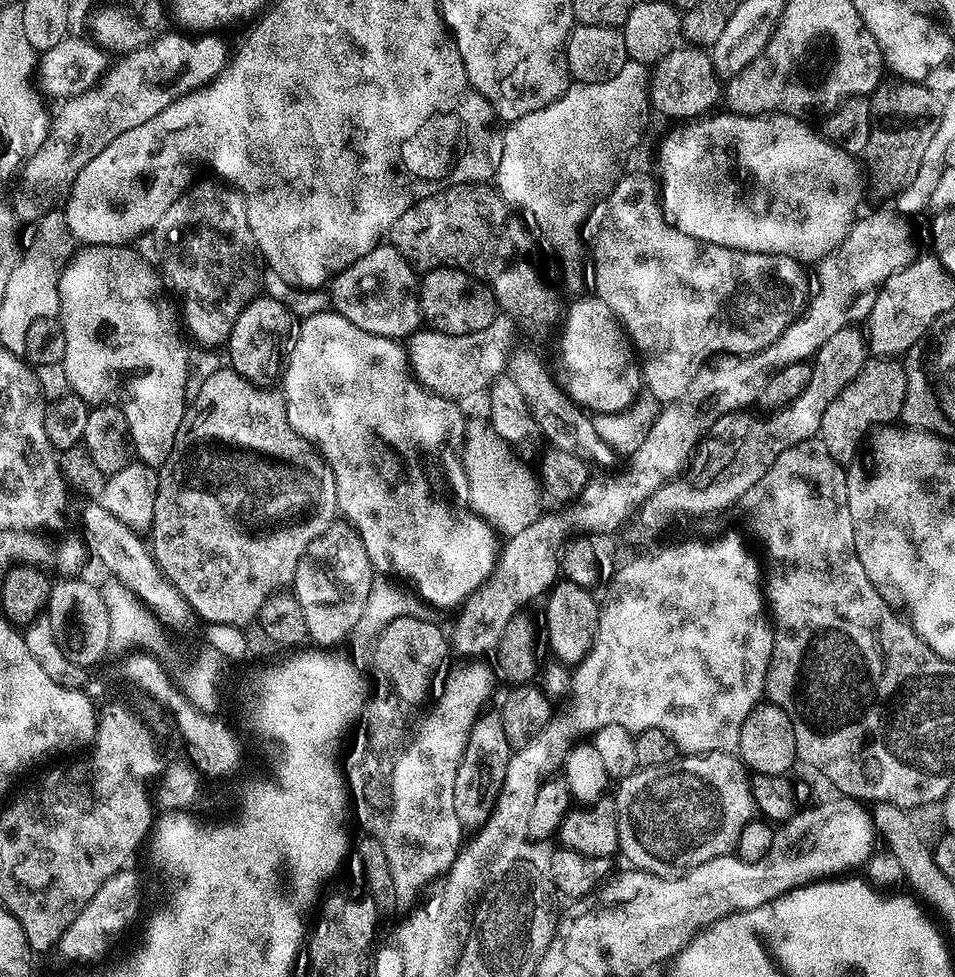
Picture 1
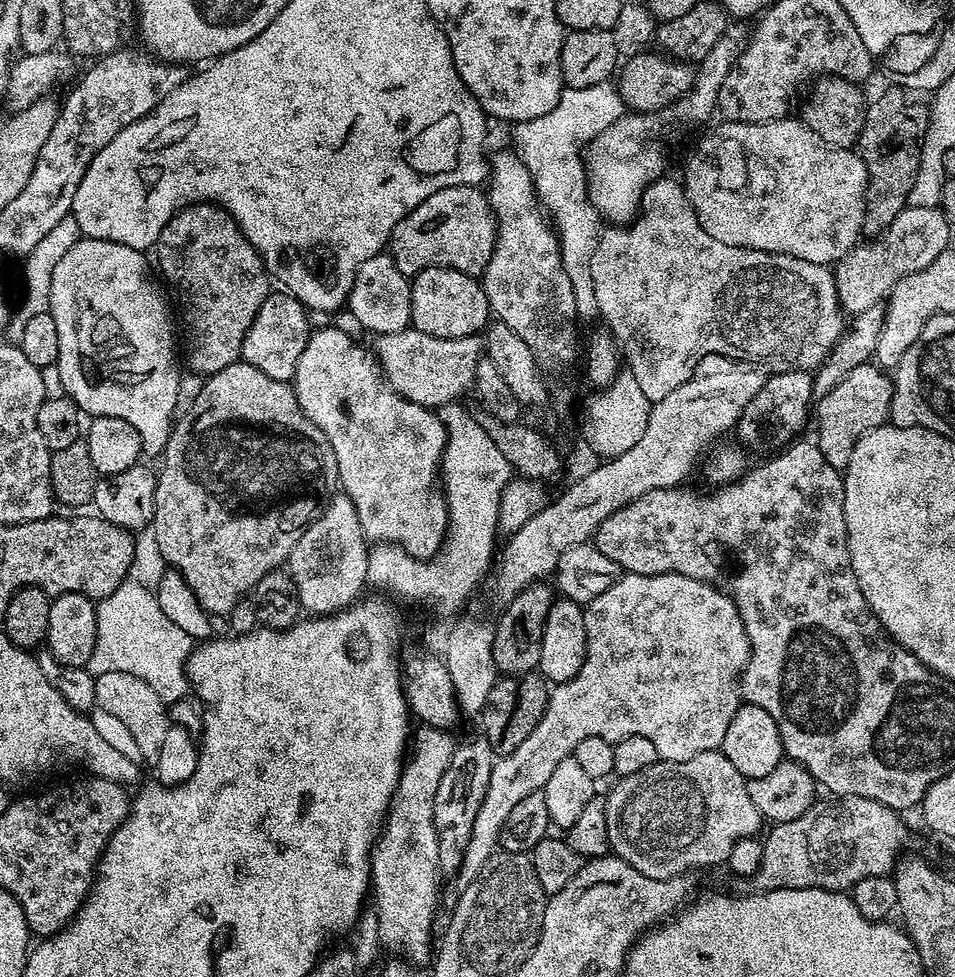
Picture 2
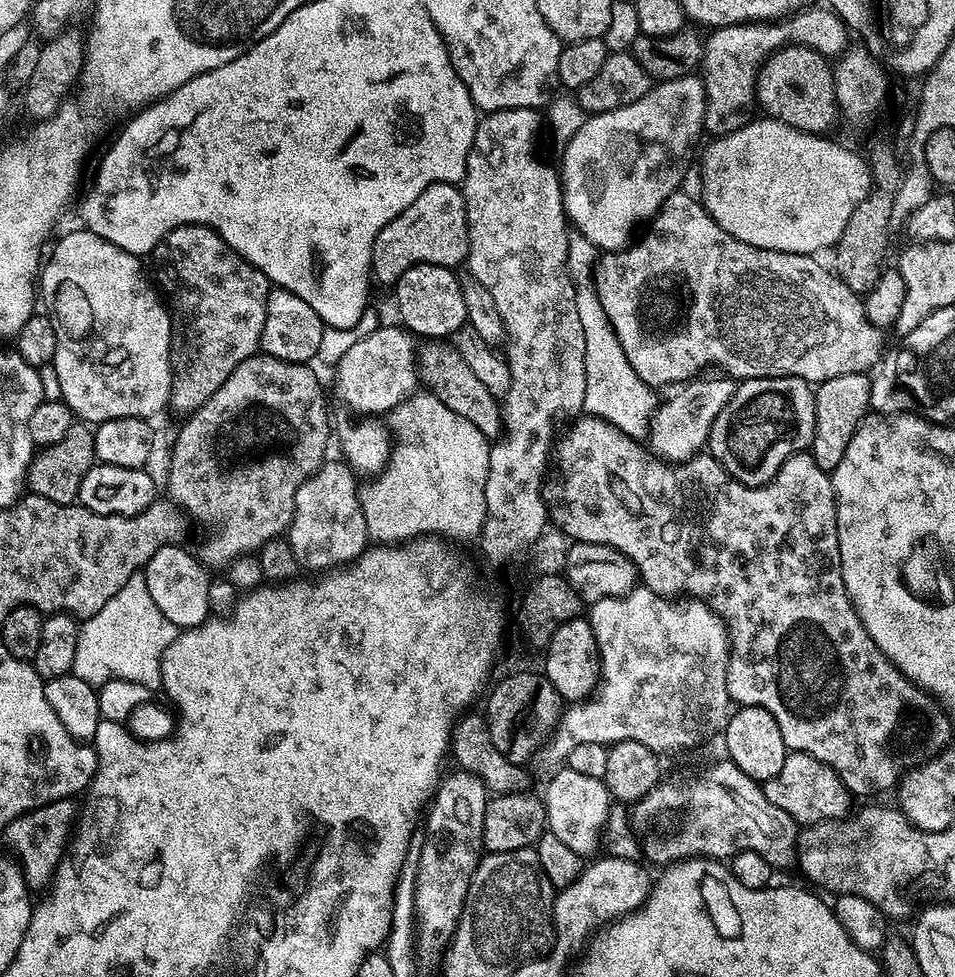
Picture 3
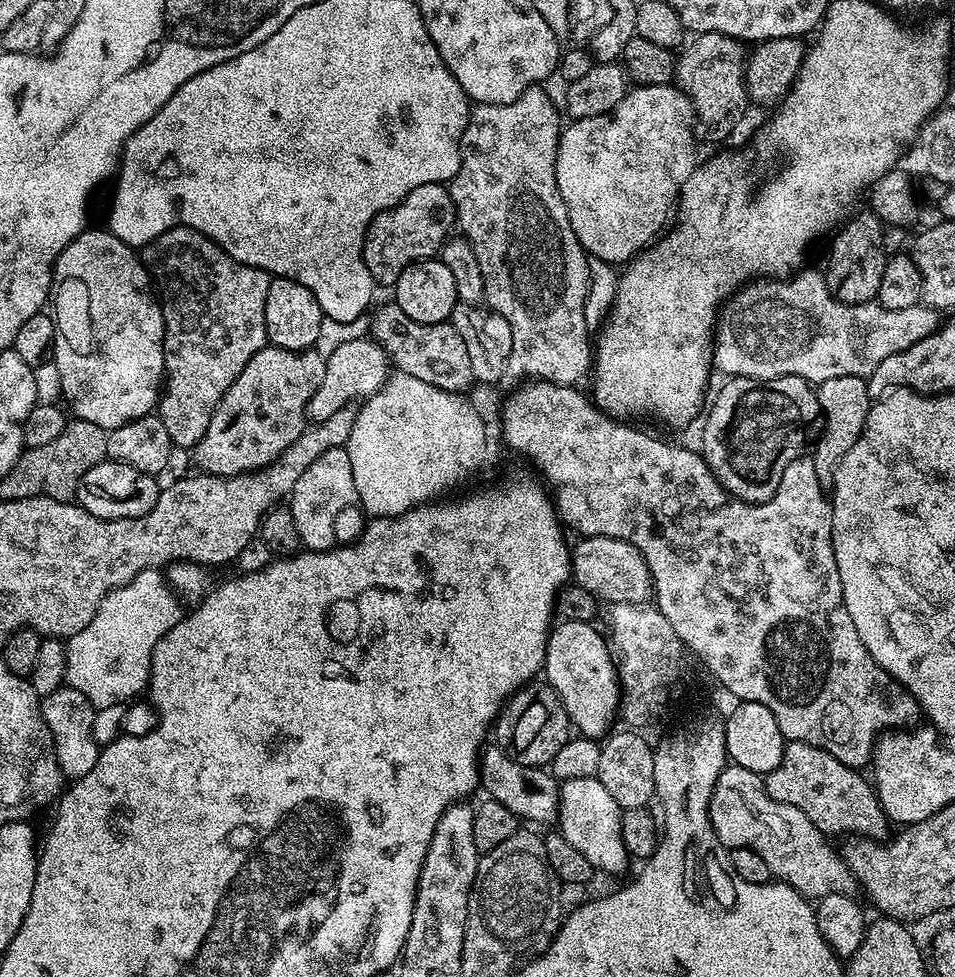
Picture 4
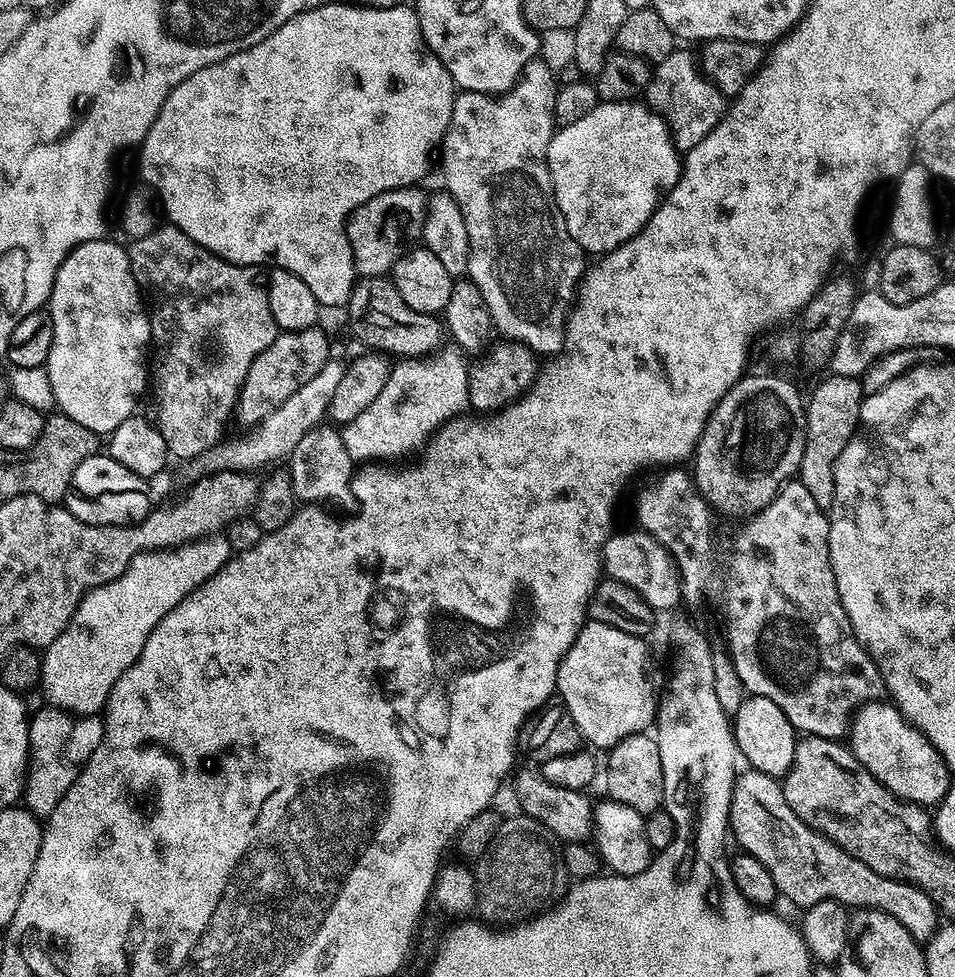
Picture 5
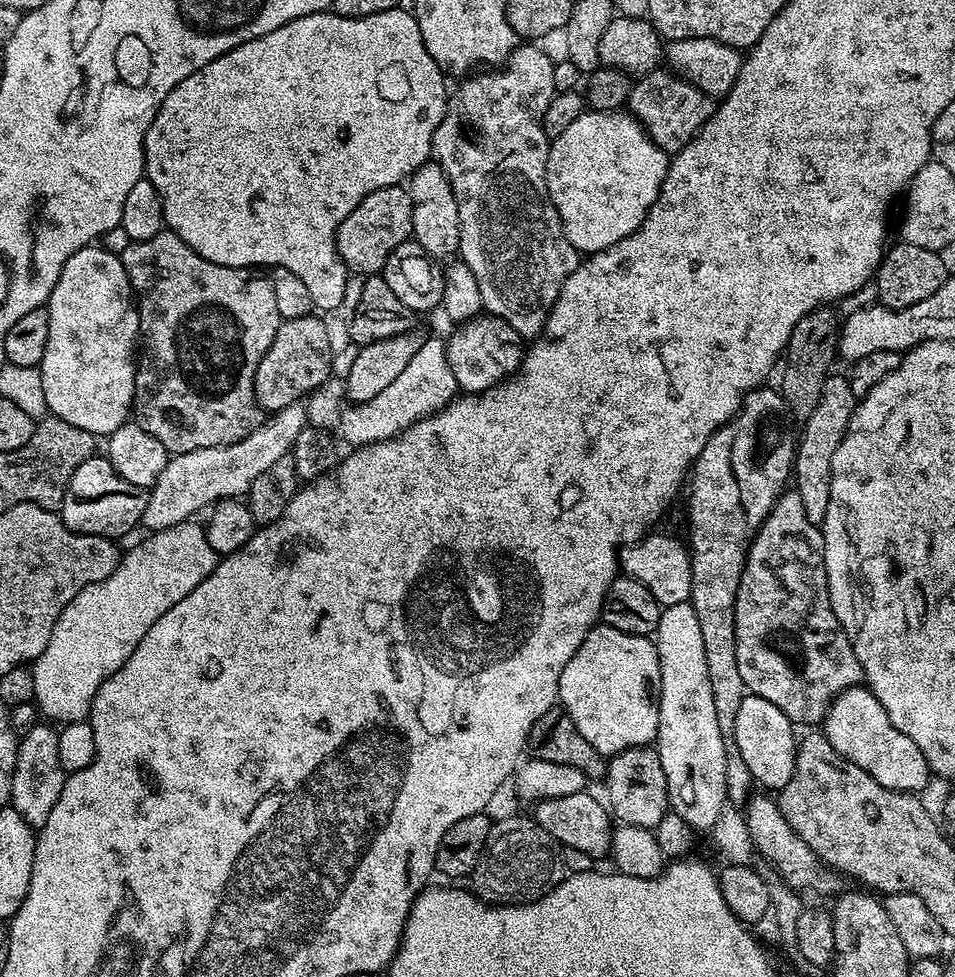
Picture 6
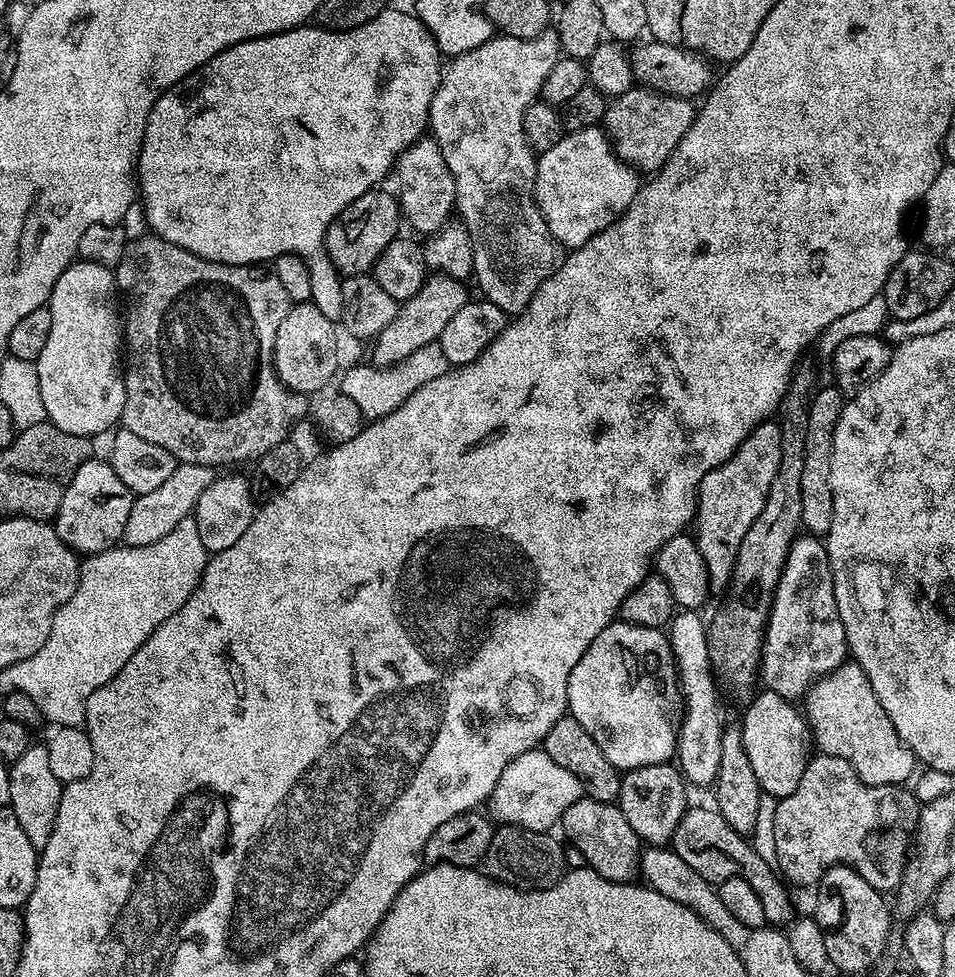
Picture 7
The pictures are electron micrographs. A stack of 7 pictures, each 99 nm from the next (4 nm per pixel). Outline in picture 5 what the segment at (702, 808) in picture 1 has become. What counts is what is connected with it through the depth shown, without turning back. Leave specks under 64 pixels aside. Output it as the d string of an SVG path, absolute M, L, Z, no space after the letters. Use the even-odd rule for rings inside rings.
M744 770L736 777L728 806L728 826L731 839L736 839L743 851L748 852L774 878L774 886L800 910L823 900L837 900L849 910L878 908L890 914L910 930L915 940L927 942L938 927L938 905L926 892L903 880L891 880L858 862L846 850L839 848L830 838L815 832L784 801L781 781L764 772Z

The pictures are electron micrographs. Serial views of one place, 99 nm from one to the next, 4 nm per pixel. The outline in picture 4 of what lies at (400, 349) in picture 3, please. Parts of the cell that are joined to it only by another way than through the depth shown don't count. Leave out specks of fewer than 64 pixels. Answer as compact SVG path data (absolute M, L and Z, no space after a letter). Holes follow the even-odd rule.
M344 340L332 353L326 356L326 378L308 404L308 416L319 422L330 418L338 410L349 407L353 402L363 401L372 396L388 381L390 361L388 355L379 348L375 340ZM356 400L356 401L352 401Z

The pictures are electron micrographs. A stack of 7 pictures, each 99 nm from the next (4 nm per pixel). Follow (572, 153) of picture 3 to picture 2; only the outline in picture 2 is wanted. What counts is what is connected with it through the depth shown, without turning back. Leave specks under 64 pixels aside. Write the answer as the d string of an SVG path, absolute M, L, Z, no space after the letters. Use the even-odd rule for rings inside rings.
M729 23L717 45L698 63L695 69L696 81L692 84L692 89L672 107L664 109L663 112L625 114L618 122L602 130L602 134L598 134L588 145L588 196L597 212L609 225L624 226L635 220L650 185L665 175L664 139L668 136L668 128L674 127L675 124L680 128L696 128L699 124L706 123L712 112L714 116L722 82L726 82L726 74L730 74L741 50L748 44L749 29L744 29L740 24L743 23Z

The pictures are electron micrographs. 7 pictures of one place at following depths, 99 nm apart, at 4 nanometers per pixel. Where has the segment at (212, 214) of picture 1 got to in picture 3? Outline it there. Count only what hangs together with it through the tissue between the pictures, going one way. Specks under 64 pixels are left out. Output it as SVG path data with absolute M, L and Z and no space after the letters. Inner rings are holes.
M183 224L170 230L150 254L156 267L154 280L162 289L172 314L172 398L171 411L197 412L214 390L230 378L230 374L246 358L257 355L262 326L266 322L266 306L270 281L250 262L246 262L207 224Z

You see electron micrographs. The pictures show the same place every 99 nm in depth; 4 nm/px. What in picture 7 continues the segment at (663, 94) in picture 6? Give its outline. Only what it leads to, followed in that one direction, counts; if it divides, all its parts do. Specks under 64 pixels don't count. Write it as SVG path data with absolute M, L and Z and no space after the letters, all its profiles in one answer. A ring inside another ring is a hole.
M633 86L626 90L626 94L615 97L607 105L602 127L612 141L612 151L619 160L624 160L641 173L655 174L664 165L666 158L670 158L674 146L682 142L696 113L697 109L691 100L661 96L652 88Z

